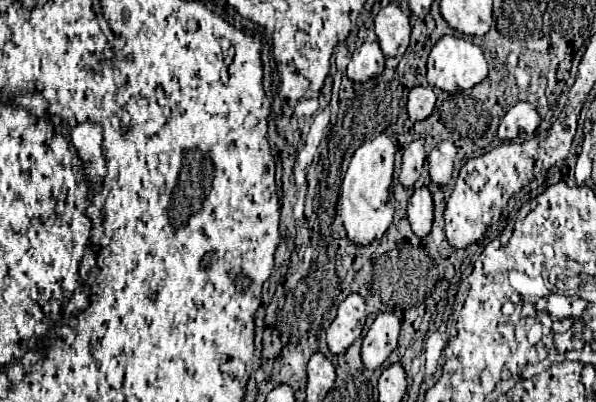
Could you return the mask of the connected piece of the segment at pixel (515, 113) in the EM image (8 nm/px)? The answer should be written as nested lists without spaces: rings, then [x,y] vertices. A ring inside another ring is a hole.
[[[521,101],[521,103],[513,105],[507,111],[507,115],[501,119],[499,139],[511,141],[519,135],[519,131],[525,131],[527,135],[533,135],[535,129],[539,127],[539,123],[541,123],[541,117],[537,113],[537,107],[527,103],[527,101]]]

